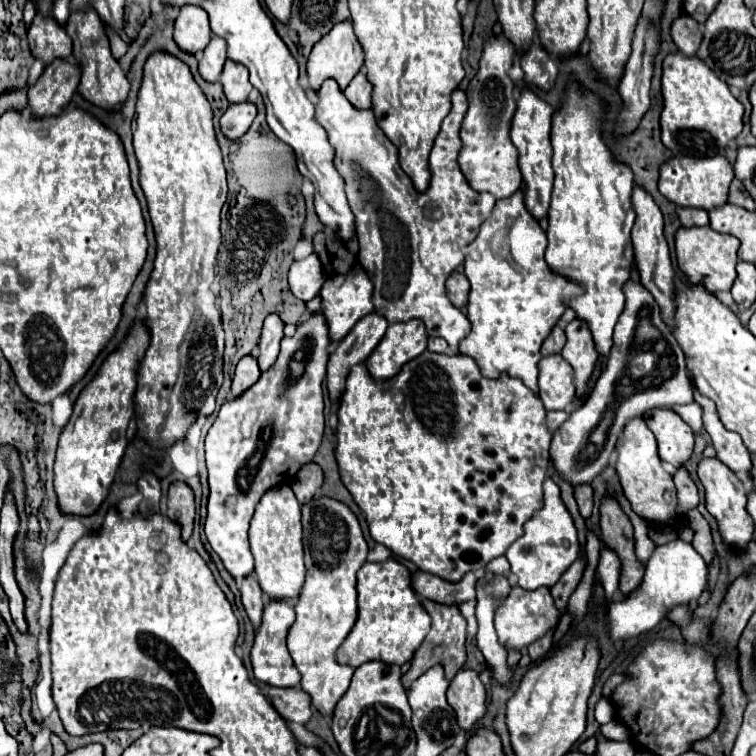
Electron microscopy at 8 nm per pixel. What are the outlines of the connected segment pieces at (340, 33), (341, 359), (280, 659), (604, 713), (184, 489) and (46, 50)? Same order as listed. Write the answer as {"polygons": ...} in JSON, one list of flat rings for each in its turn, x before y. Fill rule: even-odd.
{"polygons":[[[336,24,310,52,308,58,308,86,318,92,322,82,332,78,340,90,346,90,350,80,360,72,364,52,352,32,352,24]],[[372,312,372,314,364,316,356,324,356,328,330,354,326,386,328,386,328,394,332,400,334,412,344,394,344,382,346,382,346,376,350,374,350,368,356,364,362,364,370,356,370,352,382,340,386,328,388,328,388,322,384,320,384,316]],[[278,600,266,602,262,626,260,626,254,646,252,646,252,670,254,670,256,680,270,684,270,686,278,686,278,688,298,686,300,672,294,668,292,656,286,648,286,636,288,636,288,630,292,624,294,624,294,608,288,602,278,602]],[[603,697,596,704,594,716,600,725,604,725,614,719,614,709,607,698]],[[174,482,168,490,168,512,166,516,180,524,182,528,182,540,188,542,192,536,192,526,194,526,194,492,188,484]],[[36,14,30,30,28,44,34,58,40,58,44,66,52,64,56,58,66,58,72,54,72,40,66,30,56,24,54,18,44,18]]]}

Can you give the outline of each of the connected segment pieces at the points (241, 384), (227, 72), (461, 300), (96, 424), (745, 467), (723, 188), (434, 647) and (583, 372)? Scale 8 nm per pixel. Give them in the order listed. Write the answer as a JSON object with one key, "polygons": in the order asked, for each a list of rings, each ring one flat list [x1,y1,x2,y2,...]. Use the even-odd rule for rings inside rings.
{"polygons":[[[244,356,236,366,236,374,232,380,232,396,234,398,242,396,252,384,256,384,258,378,260,378,260,370,256,368,256,360,252,356]],[[226,60,224,72,220,76,220,84,230,104,246,102,252,92,252,84,248,82,248,70,242,64,236,64,232,60]],[[452,272,450,278,446,280,446,290,448,290,448,298,456,308,466,306,468,300,468,292,470,292,470,284,466,280,466,276,462,272]],[[142,322,126,336,122,346,108,356,96,378,80,392,70,422,60,434,54,462,54,490,62,514,92,516,106,500,120,460,126,450,126,430,134,416,136,370,148,346,148,332]],[[690,376,692,382,692,392,694,392,694,400,702,406,704,410,704,428,712,438,712,446,718,452,718,460,724,462,732,472,740,472,740,474,748,474,750,472,750,452,744,448,742,438,736,432,728,432,722,422,720,416,716,412,716,404,712,400,708,400,706,396,702,396,696,386,694,380]],[[674,156,660,166,658,190,674,204,684,208,704,208,712,210,726,204,728,186,734,178,732,164,724,156,712,158,690,158,690,156]],[[422,600,422,606,424,610,430,614,432,618,432,626,430,626,430,632,426,634,422,646,418,648,412,664,410,664,410,670,402,676,402,686,408,690,412,686,414,680,418,680,424,672,428,672,430,668,434,666,442,666,444,668,444,674,448,680,452,680,456,676,456,672,464,666,464,660,466,660,466,648,464,648,464,640,466,640,466,620,462,618,460,610,456,604,436,604,432,600]],[[574,320,566,326,568,342,562,348,564,360,574,368,574,384,576,384,576,400,586,400,592,392,590,378,596,368,596,348,592,344,592,334,580,320]]]}

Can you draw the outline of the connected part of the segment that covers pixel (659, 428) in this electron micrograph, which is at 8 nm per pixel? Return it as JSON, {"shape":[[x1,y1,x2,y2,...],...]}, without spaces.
{"shape":[[668,408,648,410,644,414,644,422,652,430,658,442,658,456,662,462,672,464,674,468,684,466,694,450,694,432,678,420,678,416]]}

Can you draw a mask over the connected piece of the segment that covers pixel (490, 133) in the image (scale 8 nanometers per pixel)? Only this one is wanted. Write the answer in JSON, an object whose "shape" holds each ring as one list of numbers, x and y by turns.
{"shape":[[490,36,484,44,478,74,468,86,468,112,460,126,462,150,458,154,458,166,466,176,468,184,476,192,490,192,494,198,510,198,522,184,522,176,516,162,516,148,510,142,510,124,516,112,514,84,508,70,514,62,514,48,508,40]]}

